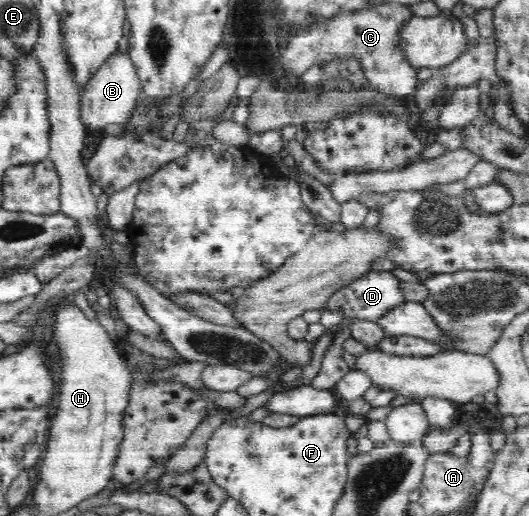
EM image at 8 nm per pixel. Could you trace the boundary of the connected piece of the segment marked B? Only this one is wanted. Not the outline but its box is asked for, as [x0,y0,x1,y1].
[81,53,142,131]

